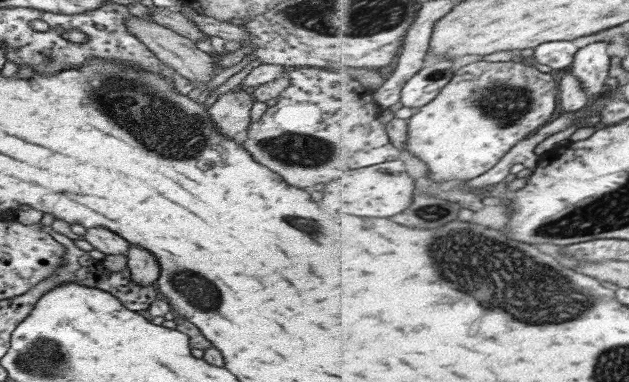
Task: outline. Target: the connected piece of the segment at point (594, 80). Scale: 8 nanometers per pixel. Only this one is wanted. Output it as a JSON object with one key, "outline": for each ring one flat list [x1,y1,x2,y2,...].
{"outline":[[598,41,579,48,569,67,569,71,582,81,584,92,589,95,600,93,607,87,605,81,609,79,612,56,608,52,610,44]]}

